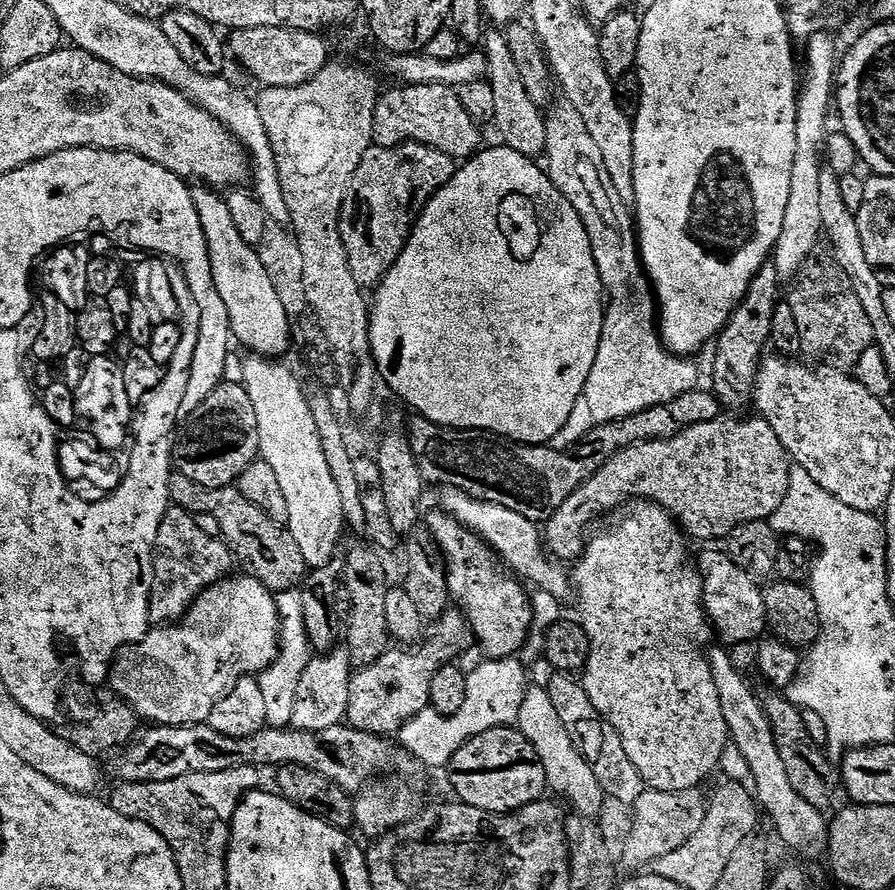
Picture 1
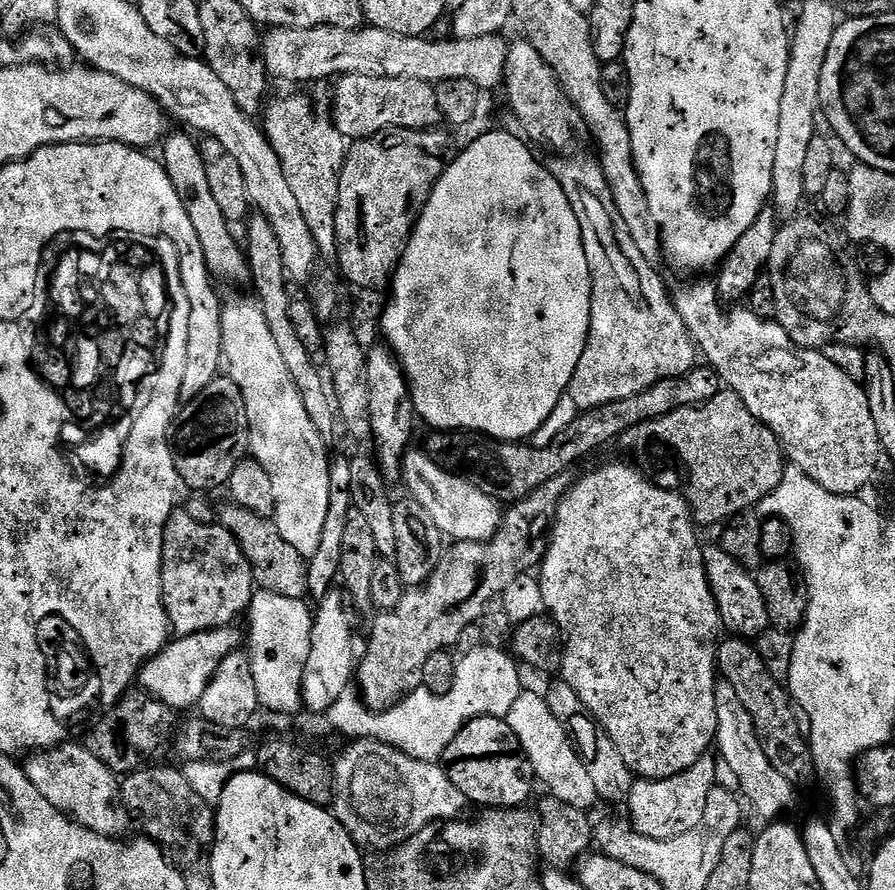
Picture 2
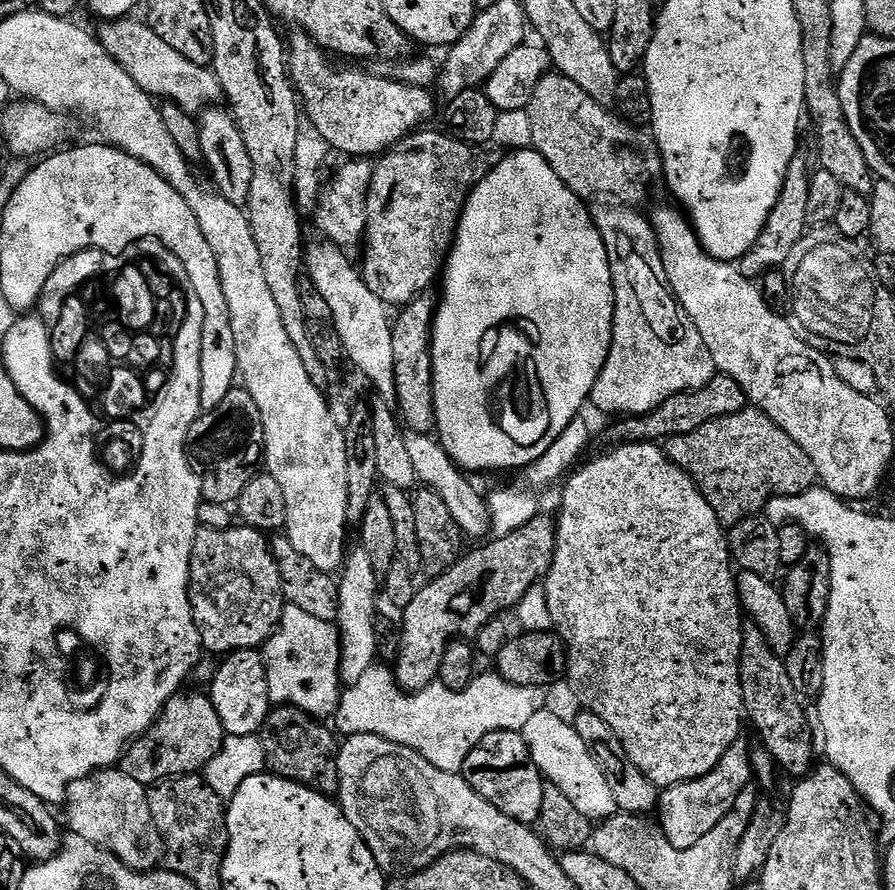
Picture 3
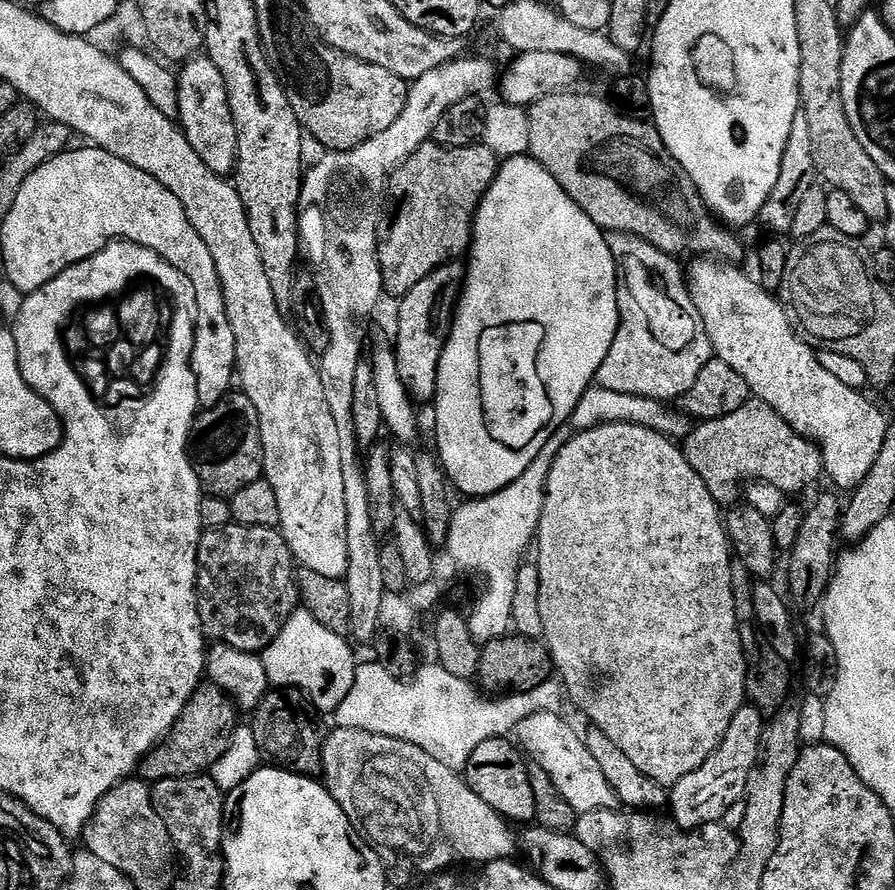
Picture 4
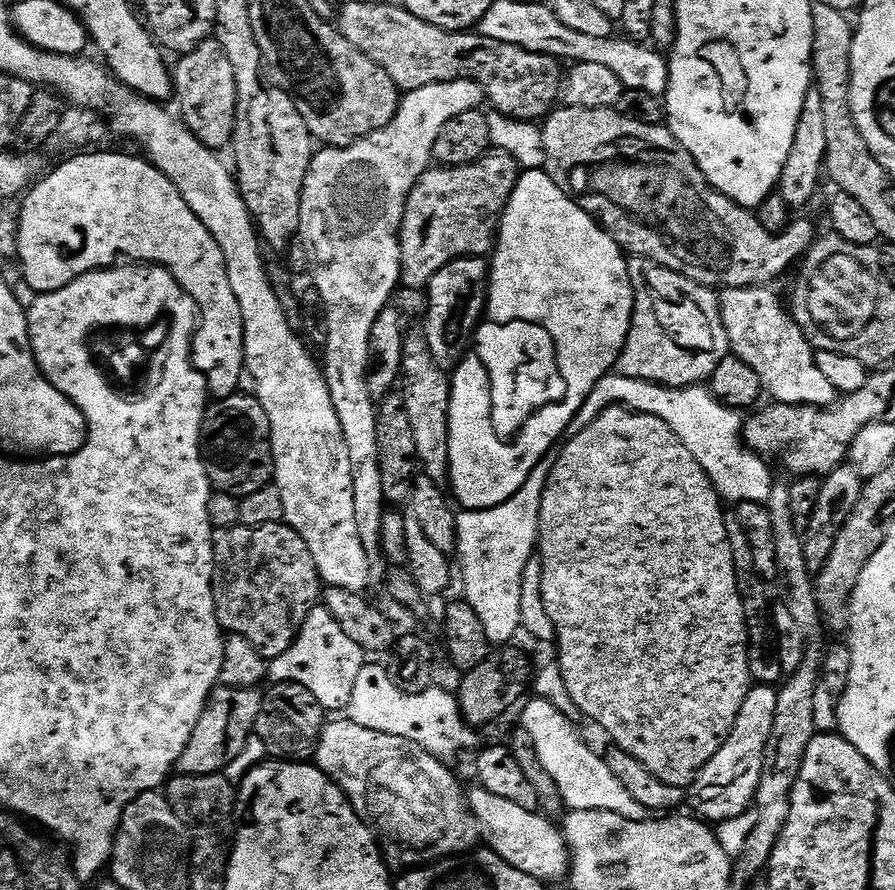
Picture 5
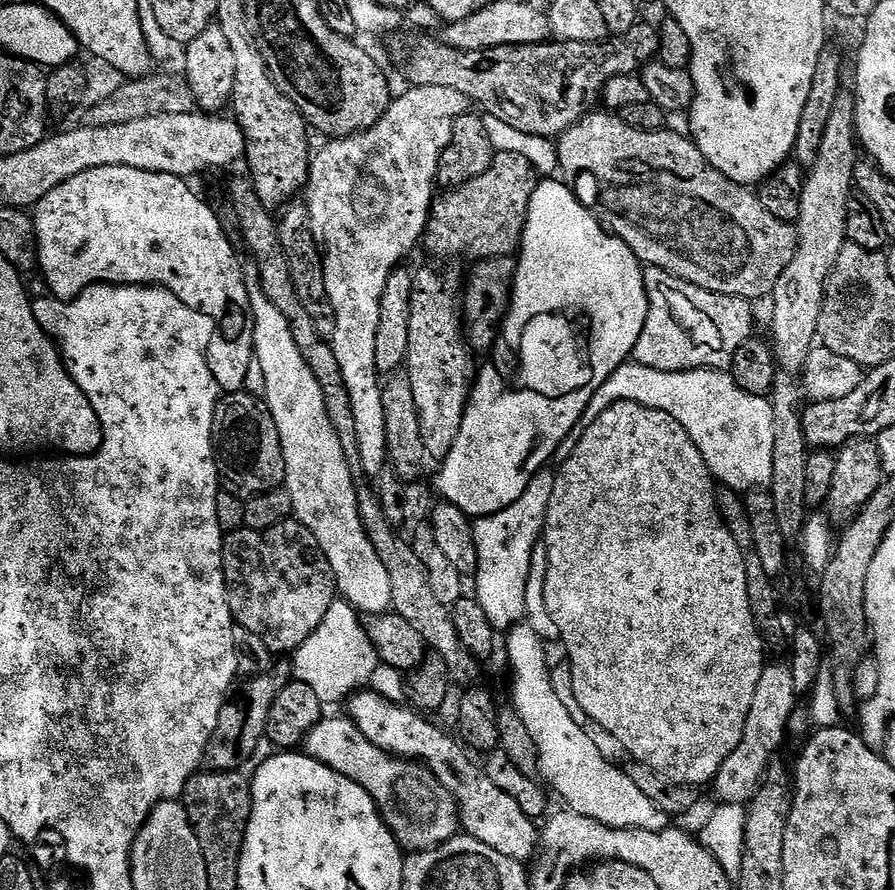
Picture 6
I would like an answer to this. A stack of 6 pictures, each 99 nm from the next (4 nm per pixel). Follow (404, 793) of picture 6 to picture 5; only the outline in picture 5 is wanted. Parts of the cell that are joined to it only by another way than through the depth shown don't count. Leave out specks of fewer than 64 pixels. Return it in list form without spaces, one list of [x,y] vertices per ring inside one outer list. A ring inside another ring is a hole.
[[[336,718],[325,723],[316,747],[314,763],[348,795],[358,818],[367,828],[377,833],[379,839],[392,849],[387,849],[386,859],[393,869],[411,870],[438,860],[468,854],[477,847],[482,833],[468,805],[465,785],[456,781],[449,765],[431,756],[422,746],[394,734],[382,734],[378,730],[366,730],[346,718]]]

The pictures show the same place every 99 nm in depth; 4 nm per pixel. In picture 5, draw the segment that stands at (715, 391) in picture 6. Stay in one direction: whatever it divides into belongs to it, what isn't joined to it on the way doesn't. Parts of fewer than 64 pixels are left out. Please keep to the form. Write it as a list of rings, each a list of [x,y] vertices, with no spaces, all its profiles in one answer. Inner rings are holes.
[[[609,374],[602,377],[594,390],[590,390],[589,396],[568,423],[567,435],[574,437],[582,434],[582,430],[586,430],[586,426],[590,426],[594,418],[613,406],[627,406],[634,412],[662,418],[662,422],[666,422],[666,426],[670,426],[670,430],[678,434],[686,450],[690,450],[690,454],[698,458],[698,466],[706,470],[721,501],[732,500],[733,505],[742,502],[760,504],[760,472],[764,472],[764,476],[774,476],[773,469],[765,457],[752,451],[744,443],[742,437],[745,417],[737,409],[728,407],[717,399],[715,393],[707,387],[668,388],[664,384]]]

